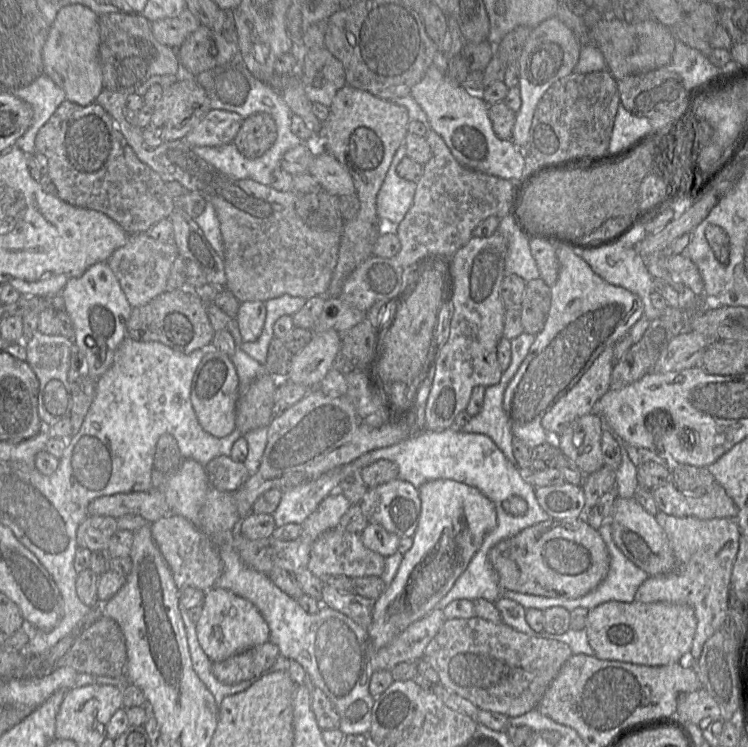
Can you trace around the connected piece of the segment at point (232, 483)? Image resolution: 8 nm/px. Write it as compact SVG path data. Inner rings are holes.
M218 456L212 459L205 470L210 488L217 491L234 493L250 477L244 463L235 462L230 456Z

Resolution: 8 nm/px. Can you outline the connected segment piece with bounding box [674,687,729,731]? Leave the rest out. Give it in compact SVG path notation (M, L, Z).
M702 687L691 692L681 692L678 695L677 712L674 716L687 725L697 725L702 731L709 728L713 731L713 724L715 722L729 721L724 720L719 705L707 690Z

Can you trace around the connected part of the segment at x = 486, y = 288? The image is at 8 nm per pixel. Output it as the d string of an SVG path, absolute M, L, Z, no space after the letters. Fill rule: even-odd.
M498 230L488 237L472 236L469 242L452 256L454 276L453 313L447 342L435 361L435 374L425 410L425 429L442 431L453 427L456 416L466 410L476 386L489 387L500 382L503 371L497 360L497 345L503 337L504 308L501 285L506 276L508 241Z

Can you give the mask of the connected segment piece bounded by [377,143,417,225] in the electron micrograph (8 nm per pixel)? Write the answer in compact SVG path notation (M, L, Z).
M401 144L396 151L385 180L377 195L377 214L399 225L412 206L417 183L400 177L397 166L406 156L406 146Z

